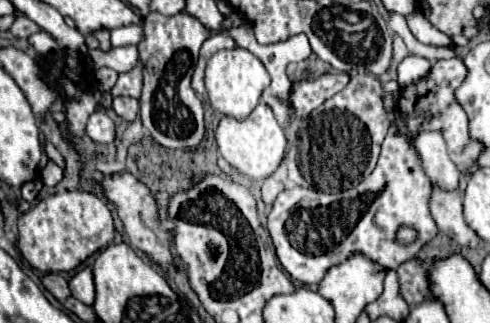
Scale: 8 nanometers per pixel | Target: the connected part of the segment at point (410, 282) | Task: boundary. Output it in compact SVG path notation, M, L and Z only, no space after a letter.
M413 260L403 262L397 268L399 274L399 284L401 284L401 294L409 304L419 304L427 298L429 294L429 278L427 270Z

